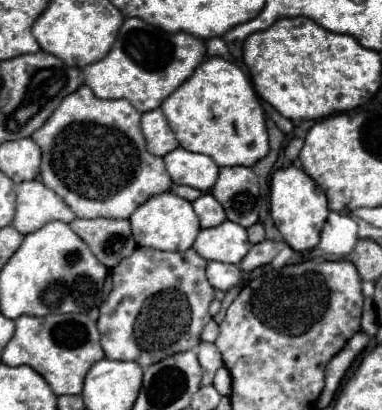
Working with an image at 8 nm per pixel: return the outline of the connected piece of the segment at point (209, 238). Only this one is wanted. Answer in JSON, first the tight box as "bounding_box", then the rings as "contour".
{"bounding_box":[194,220,250,264],"contour":[[[224,220],[214,228],[200,230],[194,250],[206,260],[218,260],[226,264],[238,264],[250,250],[246,228],[236,222]]]}

